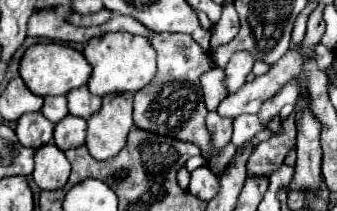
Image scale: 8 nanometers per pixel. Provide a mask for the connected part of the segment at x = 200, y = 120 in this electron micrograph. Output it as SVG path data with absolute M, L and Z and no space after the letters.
M154 34L150 44L158 52L158 74L146 88L142 88L134 94L136 128L198 144L198 148L202 148L202 156L206 160L208 168L214 174L220 174L224 164L230 160L230 156L234 156L236 146L228 144L222 152L210 150L210 134L204 124L208 110L204 106L202 86L198 80L202 72L212 68L210 58L204 54L200 44L196 44L192 40L192 36L188 36L188 34Z

